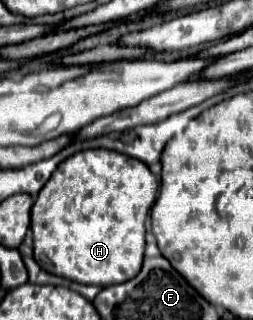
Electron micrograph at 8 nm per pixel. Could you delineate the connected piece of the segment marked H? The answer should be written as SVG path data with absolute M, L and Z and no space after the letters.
M86 149L58 165L32 207L34 257L42 269L86 285L116 285L140 273L146 219L158 195L158 179L134 157Z

